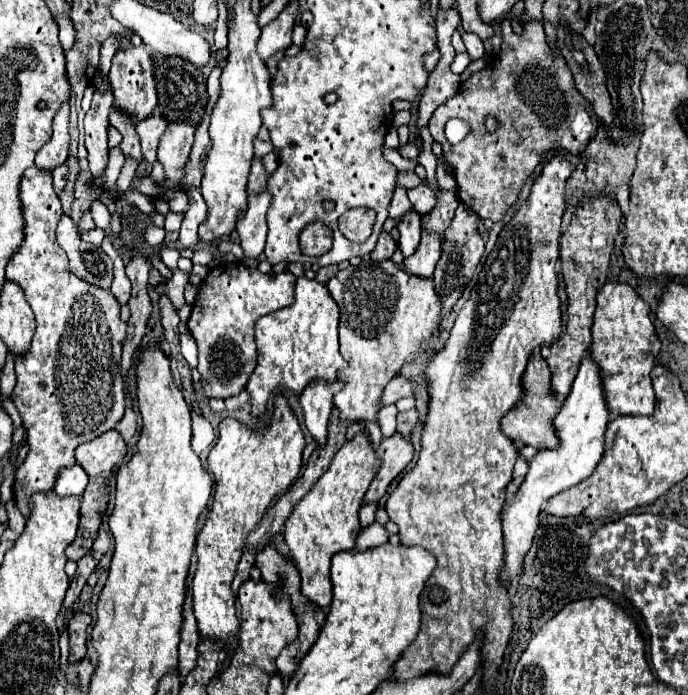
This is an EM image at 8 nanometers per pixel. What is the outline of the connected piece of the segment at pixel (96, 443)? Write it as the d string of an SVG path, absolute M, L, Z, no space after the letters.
M112 429L108 433L102 433L94 441L88 441L88 443L82 443L82 445L76 447L76 463L82 465L82 469L88 473L88 485L86 485L86 489L82 493L82 499L80 499L82 507L80 507L78 535L76 535L74 543L68 545L68 549L66 549L66 557L70 561L82 559L92 549L92 543L96 541L96 535L98 535L98 529L100 529L100 523L102 523L102 517L104 517L104 511L106 511L106 505L108 505L108 479L112 475L114 465L118 461L122 461L124 455L126 455L126 443L116 429Z

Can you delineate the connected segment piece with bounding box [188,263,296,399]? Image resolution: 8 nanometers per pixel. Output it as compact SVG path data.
M220 263L198 287L188 331L198 345L198 373L208 397L228 399L244 391L256 367L254 319L288 307L294 301L296 277L288 271L264 275L242 263Z

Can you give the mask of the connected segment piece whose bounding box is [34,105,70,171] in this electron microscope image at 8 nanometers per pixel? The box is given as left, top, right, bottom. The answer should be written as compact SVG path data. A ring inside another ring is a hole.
M66 105L56 115L56 119L54 119L54 135L52 135L50 143L46 143L38 151L38 155L34 159L34 165L38 169L44 169L44 171L54 171L56 167L60 167L66 161L68 145L70 145L70 135L68 135L68 105Z

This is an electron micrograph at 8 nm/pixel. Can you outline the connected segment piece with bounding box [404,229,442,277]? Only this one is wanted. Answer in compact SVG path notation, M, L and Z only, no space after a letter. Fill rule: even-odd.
M422 229L422 239L420 239L418 249L414 251L414 255L404 259L406 271L410 271L418 277L432 277L434 267L438 263L438 255L440 255L440 245L442 245L442 241L436 233Z

